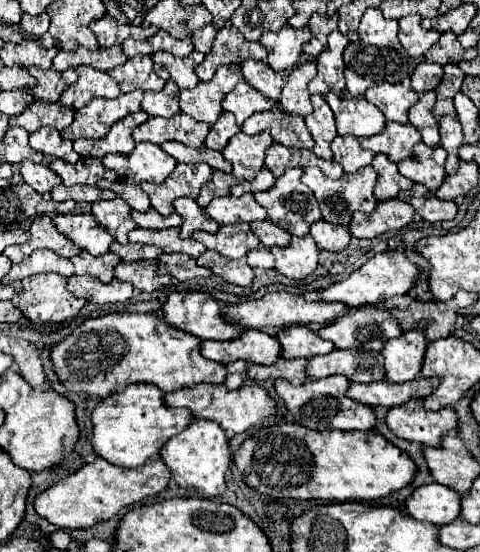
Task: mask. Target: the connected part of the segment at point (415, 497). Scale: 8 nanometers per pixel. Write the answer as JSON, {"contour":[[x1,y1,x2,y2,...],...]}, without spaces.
{"contour":[[429,483,413,491,405,501,411,517,419,521,429,521,435,525,449,525,461,517,461,495,447,485]]}

